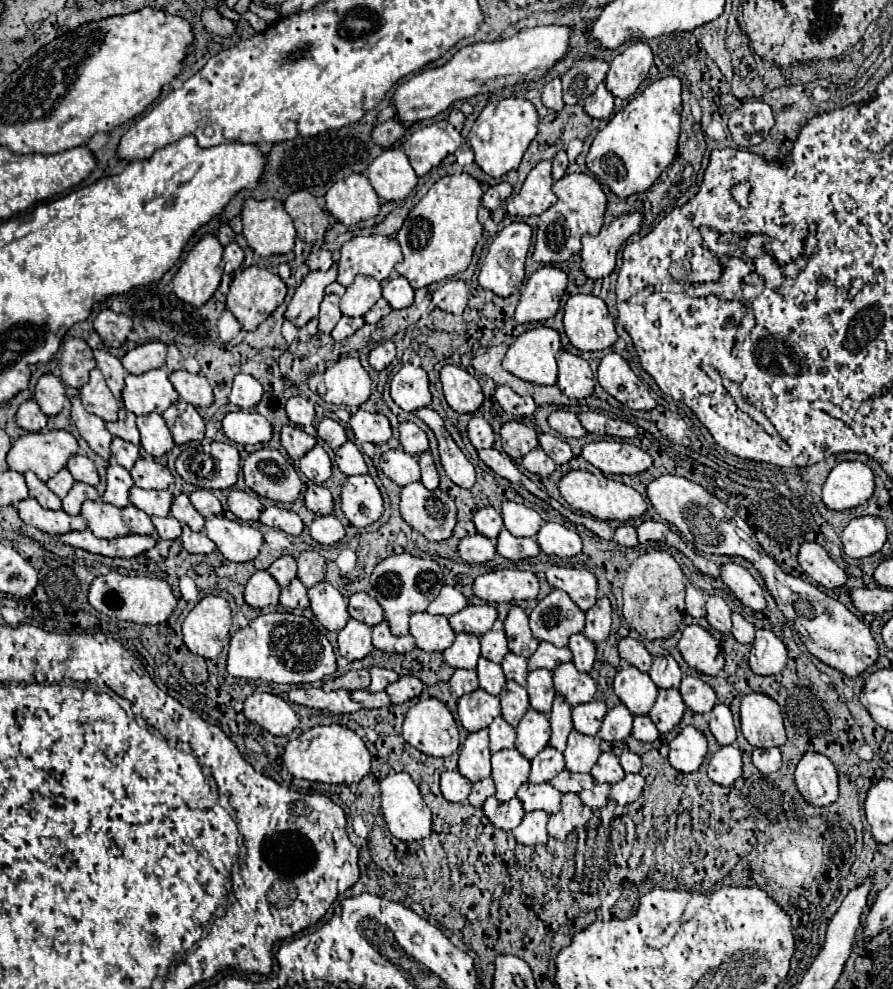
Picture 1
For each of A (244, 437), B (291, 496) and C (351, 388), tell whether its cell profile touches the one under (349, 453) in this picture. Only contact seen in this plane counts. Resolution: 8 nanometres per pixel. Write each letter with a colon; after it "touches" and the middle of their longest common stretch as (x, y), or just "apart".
A: apart
B: apart
C: apart

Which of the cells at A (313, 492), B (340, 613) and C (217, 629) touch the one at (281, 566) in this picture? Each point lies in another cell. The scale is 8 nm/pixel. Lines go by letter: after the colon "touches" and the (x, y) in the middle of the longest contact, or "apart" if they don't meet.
A: apart
B: apart
C: apart

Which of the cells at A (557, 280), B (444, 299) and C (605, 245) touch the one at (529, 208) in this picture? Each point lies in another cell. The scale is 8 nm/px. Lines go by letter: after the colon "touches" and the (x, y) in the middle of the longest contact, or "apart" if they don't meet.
A: apart
B: apart
C: apart

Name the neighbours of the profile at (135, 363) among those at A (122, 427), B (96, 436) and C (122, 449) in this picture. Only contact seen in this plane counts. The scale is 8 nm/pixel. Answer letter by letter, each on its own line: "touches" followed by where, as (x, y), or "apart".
A: apart
B: apart
C: apart

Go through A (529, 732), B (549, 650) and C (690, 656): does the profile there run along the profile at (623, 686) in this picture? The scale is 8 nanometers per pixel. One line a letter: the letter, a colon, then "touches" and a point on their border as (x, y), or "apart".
A: apart
B: apart
C: apart

